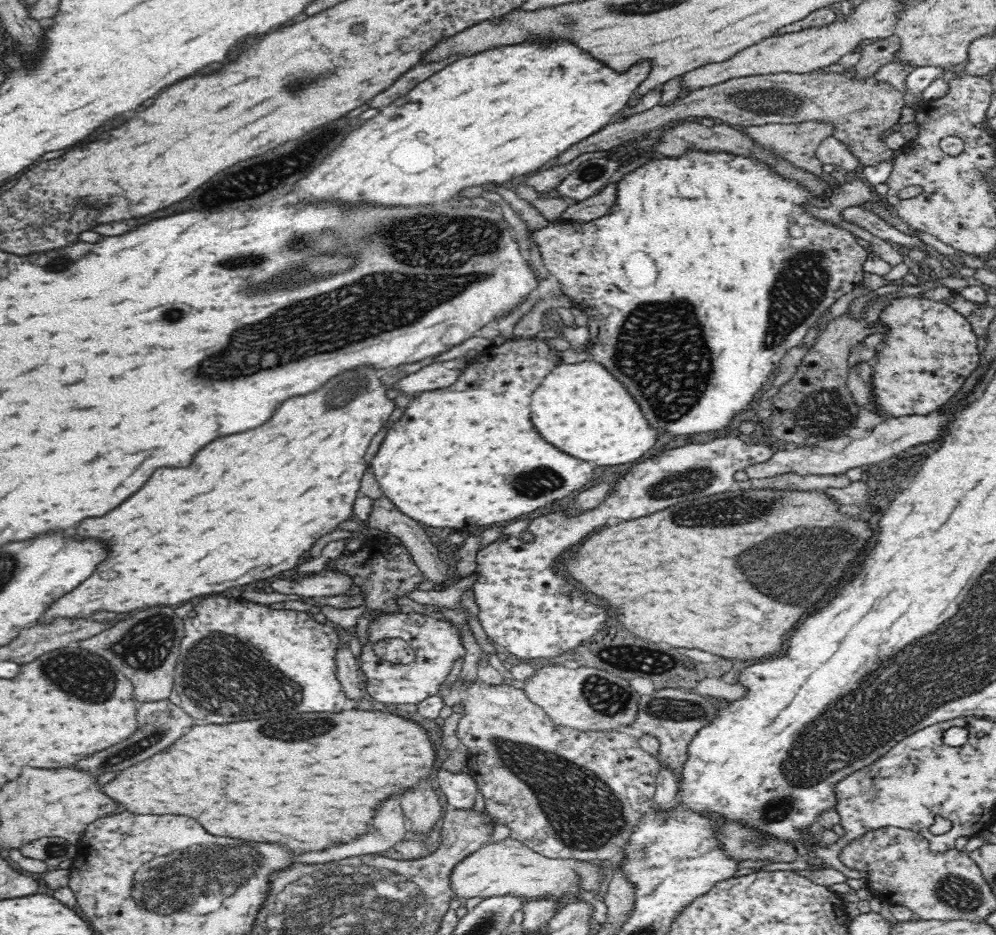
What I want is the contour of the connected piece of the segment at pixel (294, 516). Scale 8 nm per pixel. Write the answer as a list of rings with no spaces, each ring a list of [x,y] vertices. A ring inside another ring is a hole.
[[[360,368],[360,370],[350,370],[344,372],[336,378],[332,378],[330,382],[326,382],[320,390],[306,394],[306,396],[296,396],[286,400],[276,414],[262,424],[260,428],[242,432],[242,434],[232,434],[232,436],[224,436],[218,438],[214,442],[210,442],[206,448],[200,450],[200,454],[196,454],[194,462],[188,468],[160,468],[156,470],[150,480],[132,496],[128,498],[124,504],[120,504],[118,508],[114,508],[112,512],[108,512],[102,518],[88,518],[84,522],[80,522],[80,526],[76,528],[76,532],[72,534],[72,538],[96,538],[102,540],[104,544],[108,544],[108,558],[104,562],[100,562],[100,566],[96,566],[94,574],[90,574],[90,578],[86,578],[80,586],[76,586],[76,590],[72,590],[70,594],[64,594],[64,598],[60,598],[56,604],[52,604],[48,608],[48,612],[44,612],[40,624],[50,624],[54,622],[54,618],[90,618],[94,612],[100,610],[108,610],[108,612],[132,612],[138,608],[148,608],[148,606],[174,606],[180,602],[188,602],[196,596],[202,594],[214,594],[214,592],[224,592],[228,588],[242,586],[243,584],[252,584],[256,580],[264,580],[270,578],[284,570],[292,570],[298,566],[300,556],[312,548],[312,545],[318,538],[332,533],[344,520],[349,519],[353,513],[354,500],[359,496],[358,488],[360,488],[360,480],[366,472],[366,450],[370,446],[370,440],[374,434],[380,432],[380,428],[384,426],[384,422],[390,418],[390,414],[394,412],[394,402],[386,398],[386,388],[384,384],[380,384],[378,380],[374,380],[374,370],[368,368]]]

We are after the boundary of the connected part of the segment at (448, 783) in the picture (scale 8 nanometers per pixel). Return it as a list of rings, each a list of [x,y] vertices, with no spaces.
[[[446,770],[438,772],[442,794],[450,809],[470,810],[474,806],[478,792],[477,782],[470,773],[452,774]]]

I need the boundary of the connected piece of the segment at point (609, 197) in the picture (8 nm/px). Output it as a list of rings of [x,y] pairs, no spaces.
[[[610,184],[597,195],[592,195],[590,198],[570,206],[558,218],[546,219],[545,221],[550,224],[556,224],[556,222],[581,224],[593,221],[604,216],[614,206],[614,196],[616,196],[616,185]]]

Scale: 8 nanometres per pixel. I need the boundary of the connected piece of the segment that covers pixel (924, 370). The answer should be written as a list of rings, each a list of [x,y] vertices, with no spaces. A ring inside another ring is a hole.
[[[898,297],[884,306],[879,318],[889,333],[884,334],[883,347],[873,362],[873,398],[884,419],[931,414],[945,406],[980,364],[978,338],[969,321],[942,301]]]

